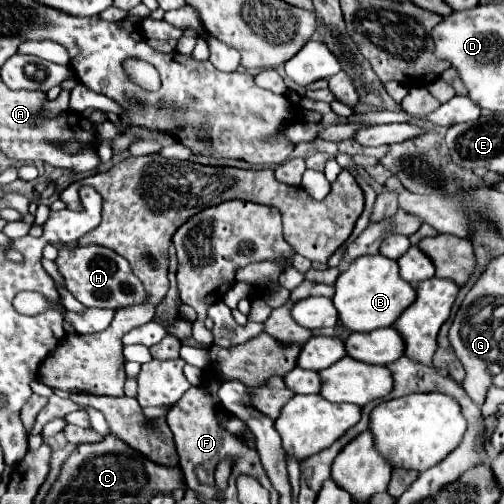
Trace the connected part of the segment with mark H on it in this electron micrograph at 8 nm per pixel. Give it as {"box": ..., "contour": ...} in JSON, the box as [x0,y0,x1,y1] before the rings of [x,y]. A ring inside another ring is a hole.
{"box":[55,246,145,310],"contour":[[[63,246],[59,250],[59,256],[55,260],[55,264],[59,266],[59,272],[65,278],[65,286],[67,290],[85,306],[93,308],[113,308],[119,310],[121,306],[131,306],[143,300],[145,292],[143,292],[143,284],[141,280],[131,272],[131,266],[125,258],[121,258],[117,252],[109,250],[109,248],[101,248],[101,246],[75,246],[75,248],[67,248]]]}

